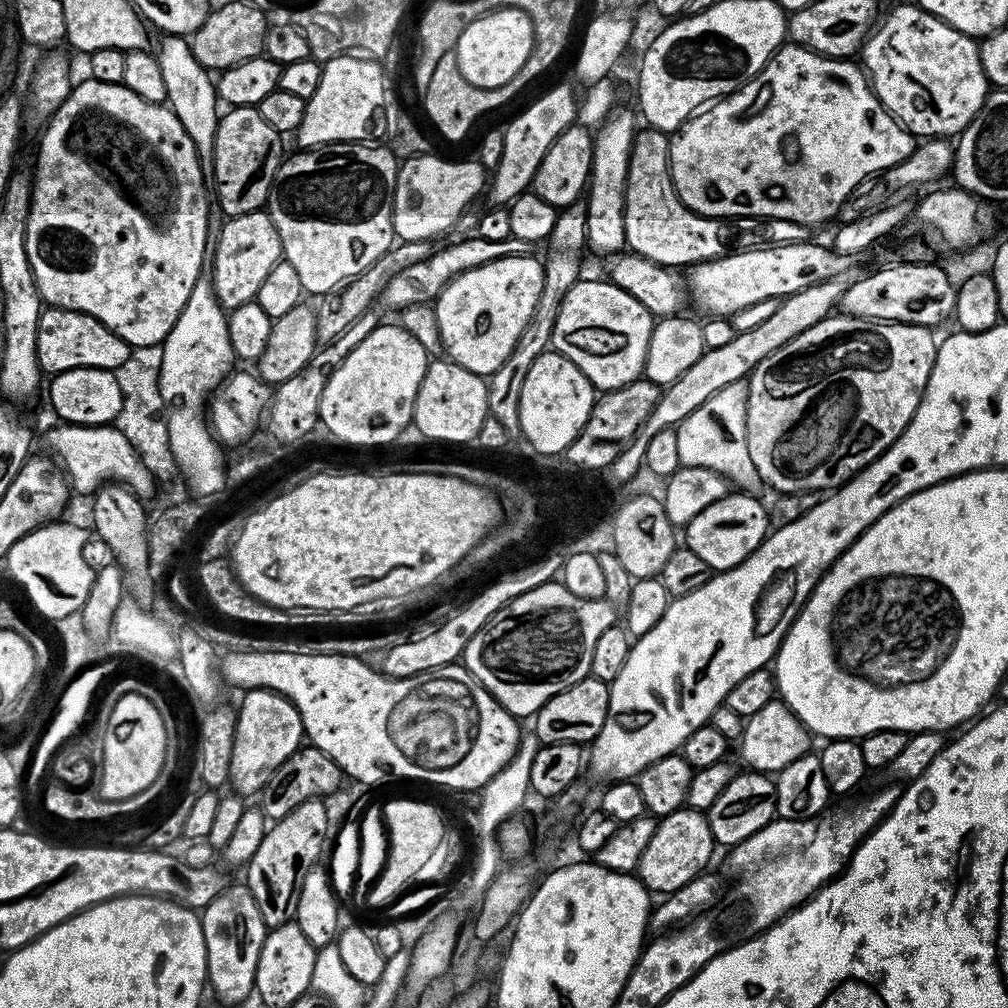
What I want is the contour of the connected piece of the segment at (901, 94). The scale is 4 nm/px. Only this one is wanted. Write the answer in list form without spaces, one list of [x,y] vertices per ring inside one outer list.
[[[912,4],[898,5],[881,22],[880,29],[871,33],[863,49],[864,64],[868,67],[866,72],[880,105],[892,113],[907,132],[916,138],[944,138],[949,135],[947,132],[959,133],[972,121],[986,95],[986,77],[980,65],[980,50],[973,37]]]

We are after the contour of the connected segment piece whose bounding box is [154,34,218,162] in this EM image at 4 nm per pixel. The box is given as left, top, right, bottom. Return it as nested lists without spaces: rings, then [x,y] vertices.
[[[168,34],[163,37],[160,49],[155,49],[154,55],[162,70],[162,82],[166,82],[166,104],[172,109],[178,121],[185,127],[186,134],[193,140],[201,161],[213,159],[216,147],[216,126],[218,123],[218,97],[216,85],[209,69],[203,68],[194,58],[192,45],[183,35]]]

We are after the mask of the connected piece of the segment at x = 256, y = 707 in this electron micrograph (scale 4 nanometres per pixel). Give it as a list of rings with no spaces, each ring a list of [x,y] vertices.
[[[249,688],[243,693],[240,700],[240,709],[234,712],[234,727],[232,729],[232,757],[228,766],[228,780],[240,792],[259,789],[268,778],[268,773],[273,772],[290,754],[294,754],[302,746],[305,739],[304,723],[298,710],[292,705],[291,700],[273,692],[270,688]]]

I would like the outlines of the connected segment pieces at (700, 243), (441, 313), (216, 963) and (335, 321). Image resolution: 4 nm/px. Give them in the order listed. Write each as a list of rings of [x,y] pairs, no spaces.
[[[648,126],[637,131],[636,140],[632,143],[632,157],[628,159],[628,171],[624,178],[624,242],[635,255],[651,263],[669,270],[687,269],[689,266],[706,264],[709,260],[716,260],[720,256],[728,255],[732,236],[728,233],[727,223],[710,216],[700,216],[692,212],[678,195],[677,185],[673,174],[669,171],[668,148],[670,136],[667,132],[659,132]]]
[[[508,254],[502,259],[505,260],[480,264],[461,276],[453,275],[434,301],[438,334],[444,343],[447,359],[485,378],[517,351],[534,311],[533,289],[531,292],[523,288],[519,278],[512,273],[517,257]]]
[[[229,883],[214,899],[205,904],[200,916],[204,931],[206,954],[208,955],[208,978],[210,988],[220,995],[224,1004],[236,1004],[249,995],[256,987],[258,954],[266,935],[266,925],[258,910],[258,902],[250,894],[247,883]]]
[[[429,240],[401,241],[389,248],[382,258],[376,259],[362,275],[343,285],[341,290],[325,293],[315,309],[316,340],[319,343],[328,343],[338,334],[344,333],[350,323],[371,307],[368,299],[374,297],[392,278],[400,273],[403,275],[410,266],[428,260],[431,257],[432,247],[434,247],[433,243]]]

